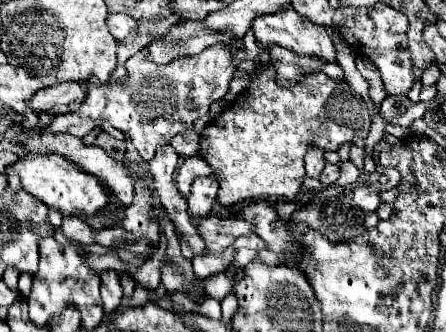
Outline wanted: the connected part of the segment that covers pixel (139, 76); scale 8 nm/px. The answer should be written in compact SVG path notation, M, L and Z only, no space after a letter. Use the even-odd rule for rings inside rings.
M215 44L201 54L183 56L169 64L153 64L139 52L127 60L127 80L122 85L106 83L91 88L85 104L81 104L77 112L55 116L49 128L51 132L67 132L83 138L93 130L93 126L107 120L133 140L145 160L151 160L157 146L169 144L175 134L191 130L193 122L201 118L213 102L225 96L231 76L233 64L229 44ZM137 56L141 56L141 60Z

